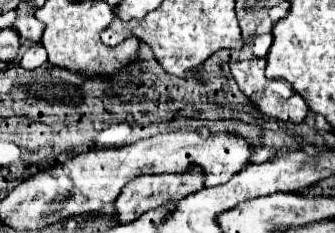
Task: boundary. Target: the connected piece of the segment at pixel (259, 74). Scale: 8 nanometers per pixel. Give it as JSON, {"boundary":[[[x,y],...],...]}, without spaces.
{"boundary":[[[251,58],[243,62],[231,62],[231,74],[239,84],[241,92],[271,118],[301,122],[309,108],[303,96],[299,96],[299,110],[293,110],[293,98],[297,96],[293,86],[281,80],[265,78],[265,58]]]}

